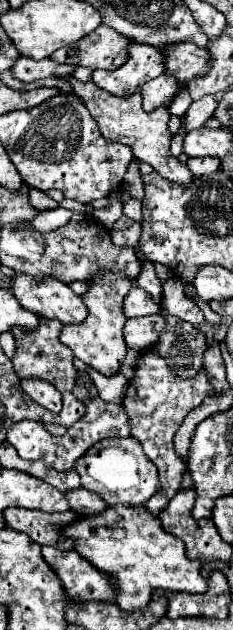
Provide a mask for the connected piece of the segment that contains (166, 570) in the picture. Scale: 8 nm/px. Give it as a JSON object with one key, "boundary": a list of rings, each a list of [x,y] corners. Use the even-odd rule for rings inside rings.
{"boundary":[[[108,506],[94,516],[80,516],[62,528],[62,534],[74,540],[74,550],[86,558],[92,566],[98,566],[102,574],[108,574],[116,582],[116,604],[126,612],[142,610],[152,598],[154,588],[166,588],[172,592],[206,592],[206,578],[200,574],[200,562],[190,560],[184,550],[184,542],[162,530],[158,518],[144,506]]]}

